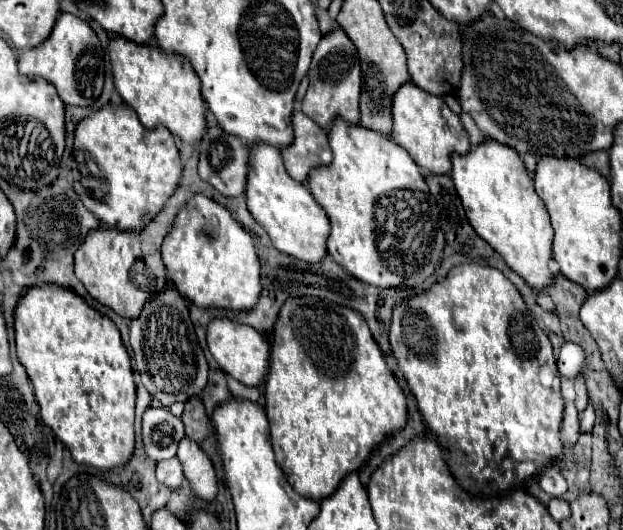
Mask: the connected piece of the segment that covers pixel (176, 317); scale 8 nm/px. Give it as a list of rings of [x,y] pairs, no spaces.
[[[169,286],[163,294],[157,294],[147,304],[147,310],[143,310],[139,318],[131,322],[131,348],[135,368],[141,374],[149,394],[163,406],[171,406],[177,400],[185,402],[191,396],[197,396],[207,384],[209,366],[197,342],[187,306],[189,302]]]

